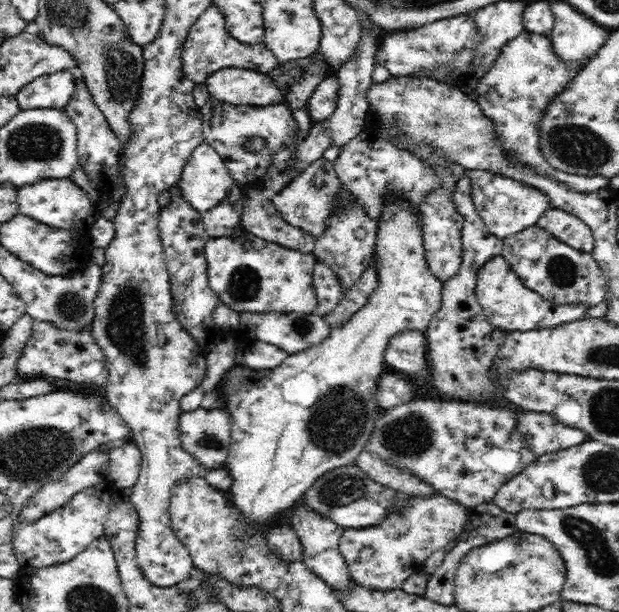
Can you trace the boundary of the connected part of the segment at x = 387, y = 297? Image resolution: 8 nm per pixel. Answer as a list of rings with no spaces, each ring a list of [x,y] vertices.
[[[388,185],[386,191],[387,193],[383,195],[383,205],[380,206],[379,217],[377,218],[377,235],[375,236],[374,244],[375,261],[372,265],[372,267],[375,267],[376,278],[374,289],[372,289],[368,301],[348,321],[344,321],[337,329],[332,329],[322,342],[301,352],[290,354],[277,368],[255,370],[238,366],[233,371],[233,374],[231,374],[231,370],[228,371],[230,375],[226,373],[228,384],[231,376],[231,383],[237,385],[229,401],[224,401],[225,406],[229,406],[229,409],[232,409],[233,412],[231,444],[229,445],[229,454],[225,461],[225,468],[229,470],[233,482],[229,492],[237,506],[241,509],[241,512],[245,514],[245,517],[249,517],[249,521],[253,521],[255,525],[266,525],[268,521],[274,519],[277,513],[297,504],[318,479],[324,477],[333,469],[356,463],[360,452],[367,449],[370,438],[373,436],[374,428],[383,411],[379,405],[377,391],[381,377],[389,370],[388,365],[385,363],[386,348],[390,347],[390,341],[394,337],[401,336],[402,333],[418,332],[424,334],[427,331],[427,325],[432,315],[438,311],[440,287],[442,287],[442,284],[440,284],[441,281],[434,276],[429,267],[421,215],[418,213],[417,207],[414,206],[414,202],[410,202],[410,198],[406,198],[406,194],[402,194],[402,191],[397,189],[397,186]]]

